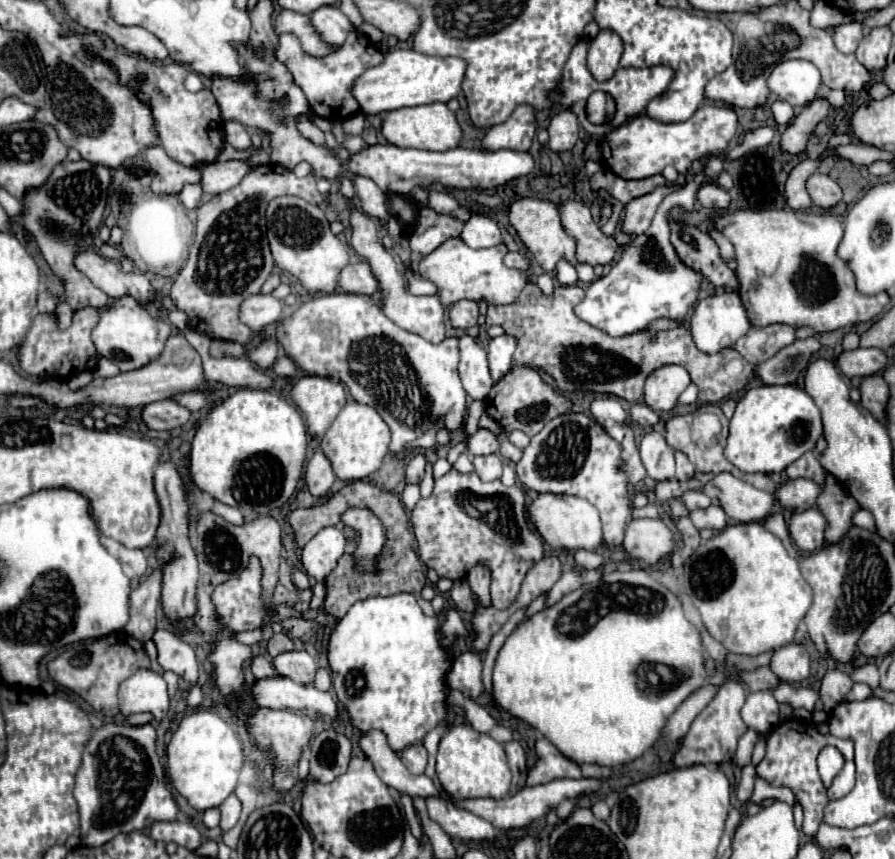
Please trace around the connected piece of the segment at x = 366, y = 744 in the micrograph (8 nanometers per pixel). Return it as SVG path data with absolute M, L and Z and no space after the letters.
M370 730L360 734L358 740L362 752L366 754L366 758L372 762L378 778L396 788L398 792L404 792L408 796L438 796L438 788L432 784L432 780L428 776L414 776L406 770L406 766L402 764L398 752L394 752L386 740L386 734L382 730Z

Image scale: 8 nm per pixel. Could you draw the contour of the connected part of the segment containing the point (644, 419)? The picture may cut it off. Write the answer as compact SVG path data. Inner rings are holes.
M642 402L630 404L630 418L634 422L638 422L640 426L652 426L652 424L658 422L658 414L652 408L648 408L646 404L642 404Z

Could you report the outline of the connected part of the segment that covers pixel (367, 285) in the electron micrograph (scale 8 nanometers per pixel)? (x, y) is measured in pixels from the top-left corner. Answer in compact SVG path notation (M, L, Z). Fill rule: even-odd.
M356 262L342 268L338 284L344 292L352 294L374 294L378 290L378 282L374 280L370 266L366 262Z

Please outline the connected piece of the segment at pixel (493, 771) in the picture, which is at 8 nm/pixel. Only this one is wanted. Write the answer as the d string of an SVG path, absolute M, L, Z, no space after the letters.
M468 724L450 726L450 730L442 736L436 756L436 776L442 782L442 788L456 800L502 798L510 792L512 786L512 774L504 746Z

